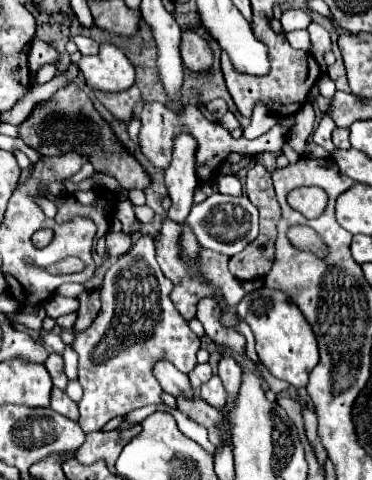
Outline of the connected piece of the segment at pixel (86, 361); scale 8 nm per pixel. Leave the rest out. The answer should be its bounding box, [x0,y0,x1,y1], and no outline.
[71,234,199,432]

